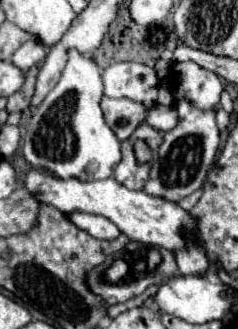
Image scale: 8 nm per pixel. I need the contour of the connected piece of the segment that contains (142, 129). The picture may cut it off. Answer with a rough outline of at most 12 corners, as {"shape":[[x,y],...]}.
{"shape":[[147,123],[137,127],[131,137],[155,137],[155,149],[159,147],[161,133]]}

